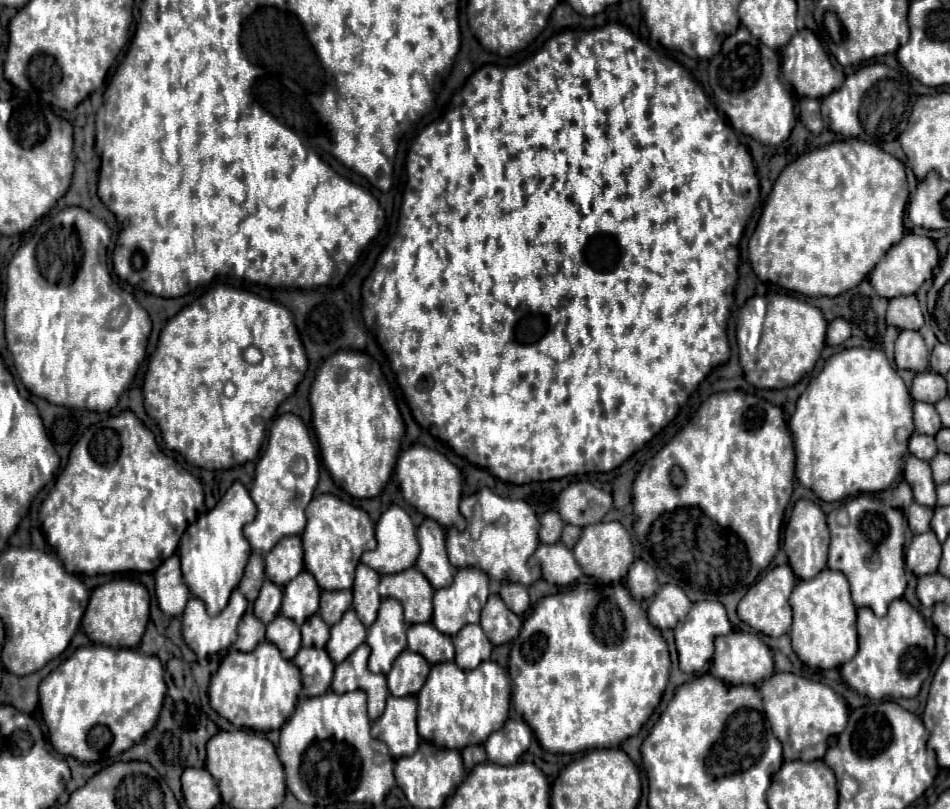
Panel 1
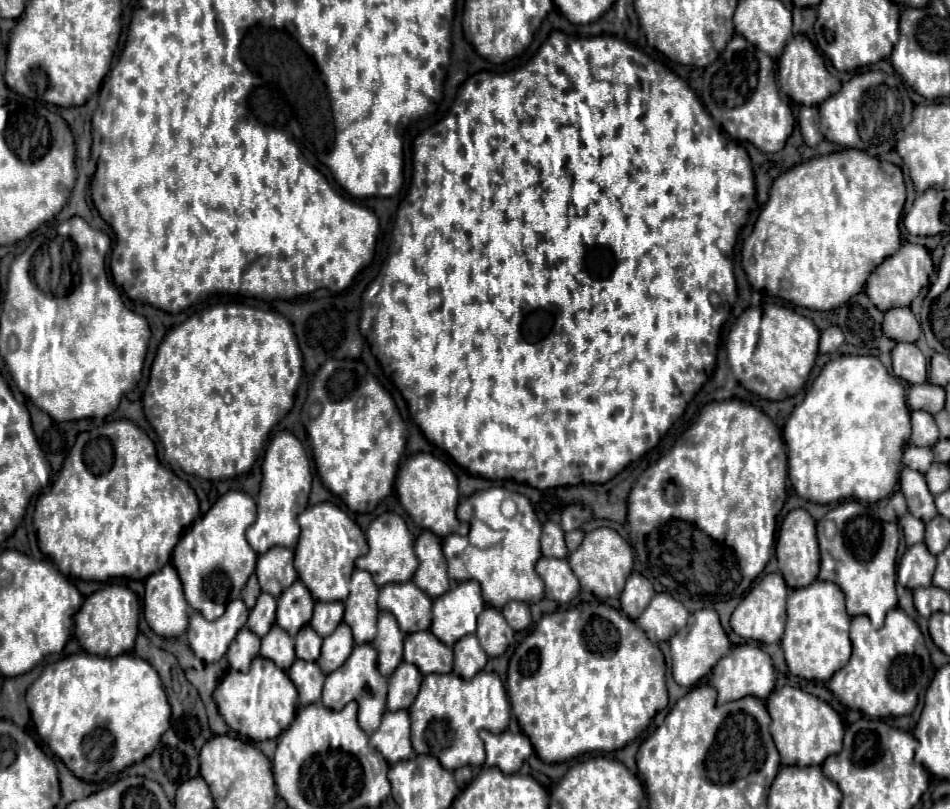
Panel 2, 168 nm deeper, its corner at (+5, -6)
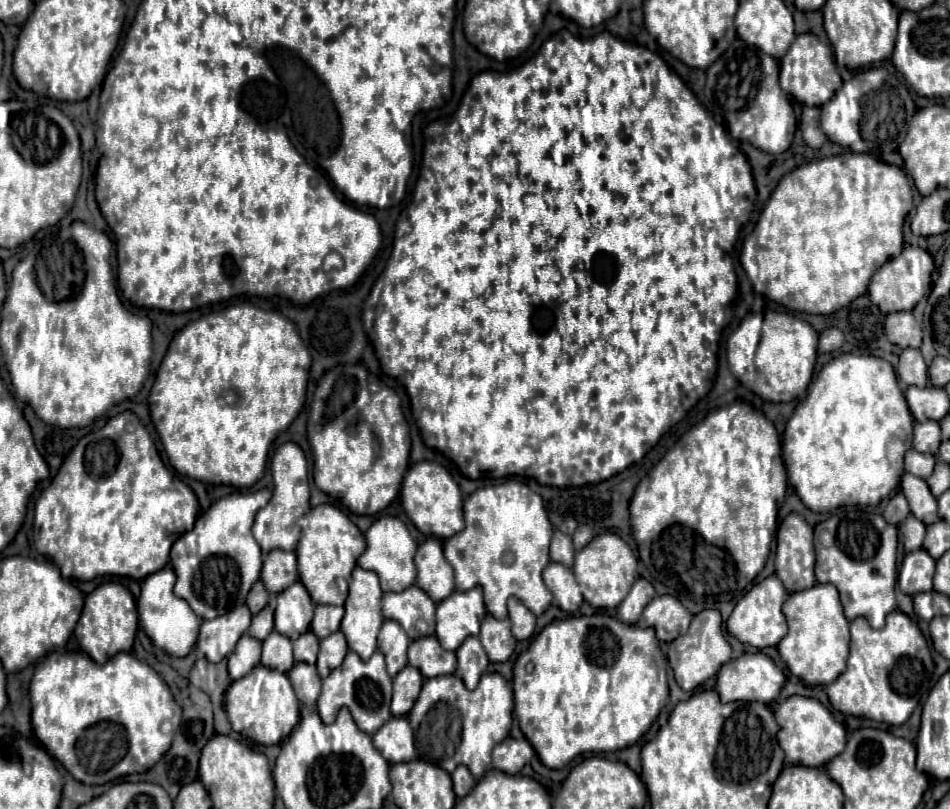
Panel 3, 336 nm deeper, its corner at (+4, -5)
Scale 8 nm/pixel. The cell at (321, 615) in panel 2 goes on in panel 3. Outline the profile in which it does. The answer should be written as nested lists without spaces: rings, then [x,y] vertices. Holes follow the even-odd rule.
[[[317,605],[315,617],[311,621],[311,631],[323,639],[335,631],[339,631],[343,619],[343,607],[341,605]]]

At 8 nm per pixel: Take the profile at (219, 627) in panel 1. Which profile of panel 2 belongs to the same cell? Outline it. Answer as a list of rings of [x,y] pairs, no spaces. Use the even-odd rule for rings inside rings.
[[[234,600],[226,606],[226,612],[222,614],[222,618],[210,622],[206,618],[202,618],[202,614],[192,612],[190,614],[190,626],[188,626],[188,642],[190,648],[194,650],[194,654],[204,660],[204,662],[218,662],[230,642],[236,638],[238,630],[246,624],[248,618],[248,608],[242,600]]]

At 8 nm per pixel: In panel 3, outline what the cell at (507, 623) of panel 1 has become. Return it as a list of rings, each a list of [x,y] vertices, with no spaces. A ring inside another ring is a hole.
[[[487,615],[483,619],[479,639],[489,655],[489,661],[507,661],[517,643],[511,635],[511,621],[495,619],[493,615]]]

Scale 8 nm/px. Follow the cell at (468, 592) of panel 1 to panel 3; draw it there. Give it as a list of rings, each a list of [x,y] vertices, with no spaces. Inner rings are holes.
[[[483,589],[453,591],[447,599],[437,603],[437,639],[443,649],[455,651],[469,635],[479,635],[481,619],[487,615],[483,603]]]

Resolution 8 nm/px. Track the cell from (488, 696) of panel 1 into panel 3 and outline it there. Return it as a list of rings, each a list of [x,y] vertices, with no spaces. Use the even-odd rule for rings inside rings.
[[[485,673],[473,691],[469,691],[457,675],[425,679],[421,695],[407,715],[415,733],[419,759],[439,765],[449,773],[457,765],[467,765],[477,779],[491,765],[493,747],[509,735],[511,717],[513,689],[499,673]]]

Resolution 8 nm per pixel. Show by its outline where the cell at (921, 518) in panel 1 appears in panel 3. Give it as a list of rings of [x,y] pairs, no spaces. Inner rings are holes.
[[[909,515],[901,525],[899,531],[903,533],[903,543],[905,543],[905,551],[915,551],[921,547],[923,537],[925,537],[925,523],[915,519],[913,515]]]

